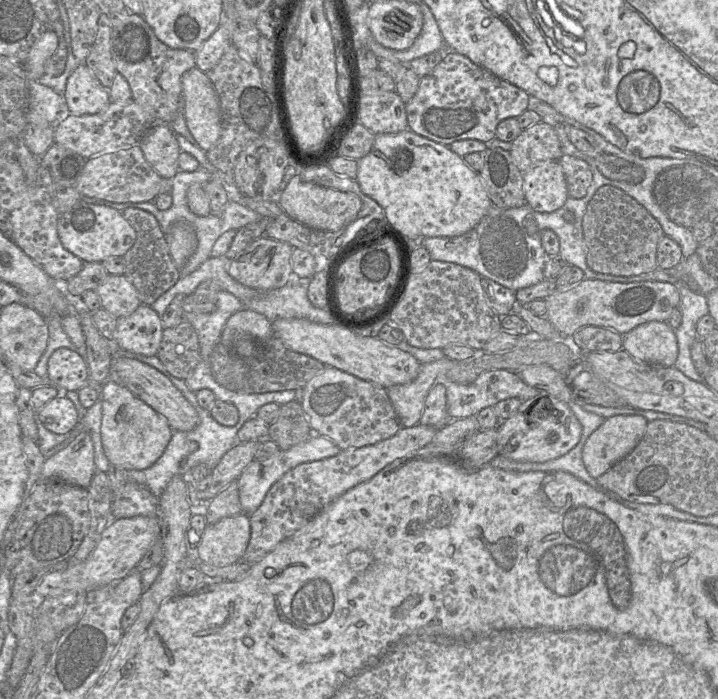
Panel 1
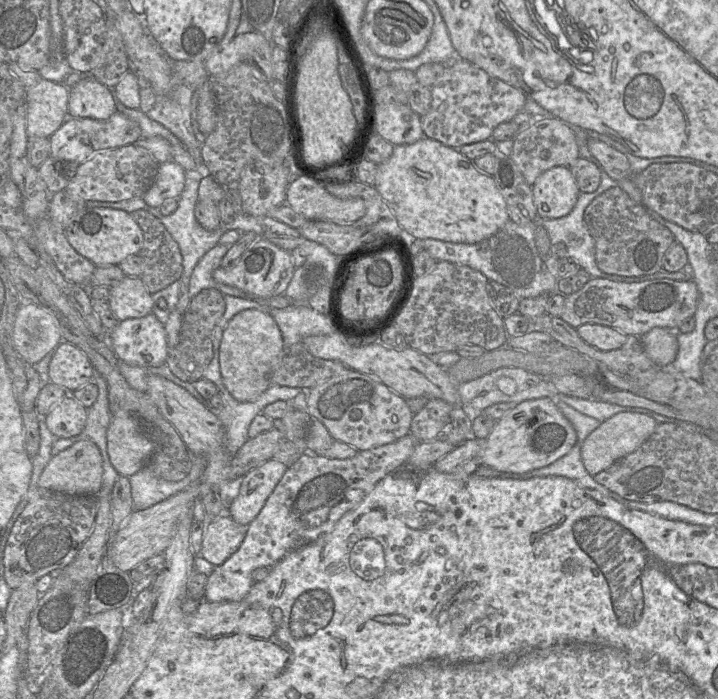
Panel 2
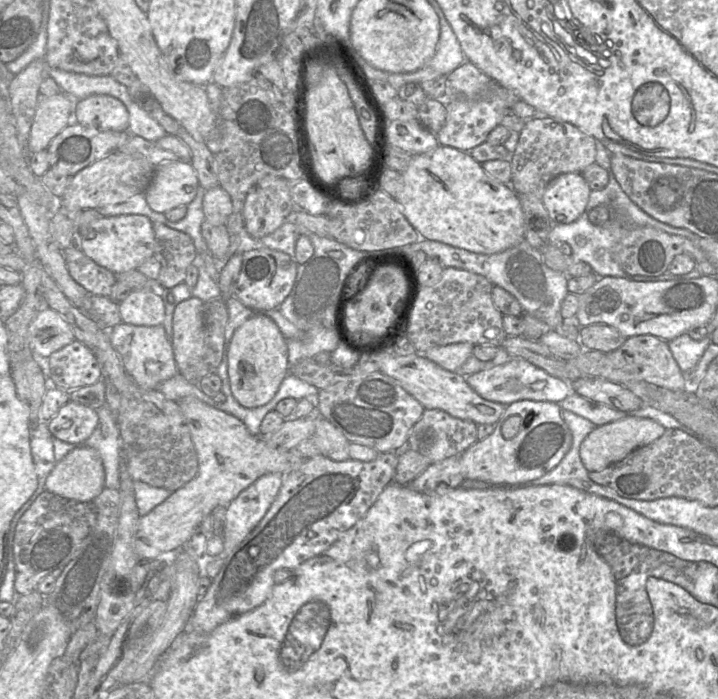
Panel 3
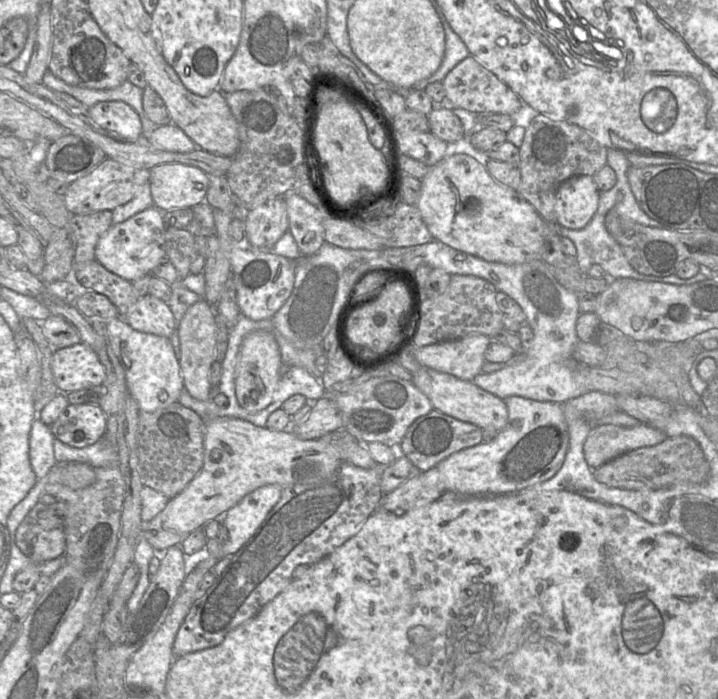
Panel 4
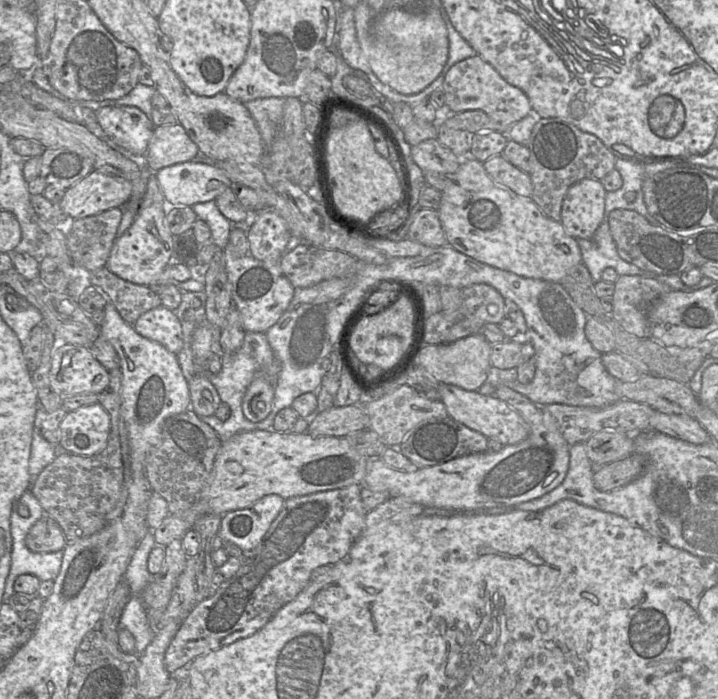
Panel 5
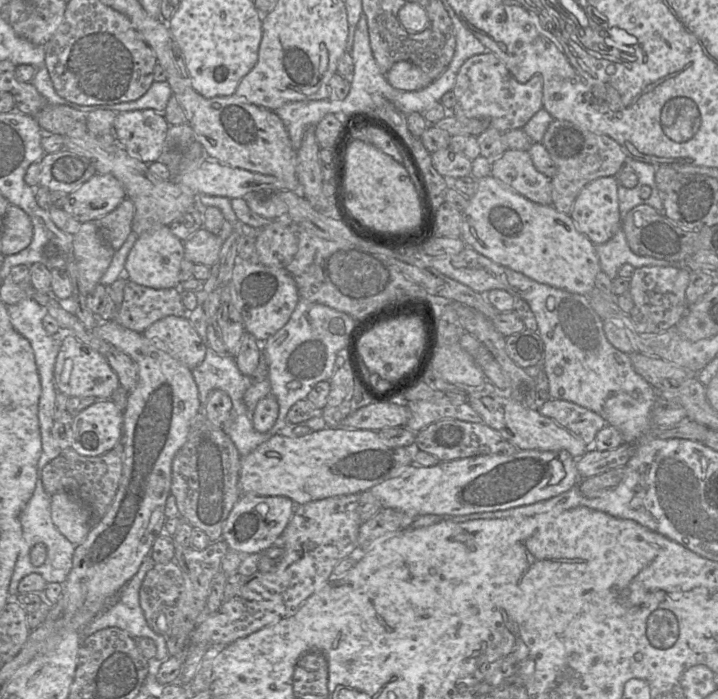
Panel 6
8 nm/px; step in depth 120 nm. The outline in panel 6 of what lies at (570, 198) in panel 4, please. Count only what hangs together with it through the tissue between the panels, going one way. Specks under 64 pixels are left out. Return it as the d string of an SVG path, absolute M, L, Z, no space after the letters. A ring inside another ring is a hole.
M601 177L588 183L578 194L571 218L595 245L608 242L621 227L616 177Z

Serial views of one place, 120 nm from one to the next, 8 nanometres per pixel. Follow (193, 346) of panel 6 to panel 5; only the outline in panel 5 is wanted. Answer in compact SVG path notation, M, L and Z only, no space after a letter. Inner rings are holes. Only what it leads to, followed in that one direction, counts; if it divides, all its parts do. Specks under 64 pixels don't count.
M161 305L142 314L133 328L143 337L162 344L174 354L184 346L182 326L174 310Z

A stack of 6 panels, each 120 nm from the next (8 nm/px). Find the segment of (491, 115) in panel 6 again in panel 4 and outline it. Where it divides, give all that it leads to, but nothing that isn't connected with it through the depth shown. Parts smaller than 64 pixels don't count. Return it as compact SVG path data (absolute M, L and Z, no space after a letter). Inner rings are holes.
M470 55L445 76L442 84L446 97L453 105L469 112L494 112L511 116L523 106L521 99L505 83Z

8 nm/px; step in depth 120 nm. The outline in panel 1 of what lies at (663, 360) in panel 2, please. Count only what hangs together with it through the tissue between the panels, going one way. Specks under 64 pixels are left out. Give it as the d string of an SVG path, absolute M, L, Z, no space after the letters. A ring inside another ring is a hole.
M663 321L641 324L623 335L623 350L642 362L672 367L678 357L675 330Z

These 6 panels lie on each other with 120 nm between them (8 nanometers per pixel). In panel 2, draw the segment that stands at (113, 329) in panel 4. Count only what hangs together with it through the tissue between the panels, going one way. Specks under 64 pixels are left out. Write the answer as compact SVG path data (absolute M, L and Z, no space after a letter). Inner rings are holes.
M154 313L120 321L108 338L119 361L142 368L166 363L168 343L165 325Z

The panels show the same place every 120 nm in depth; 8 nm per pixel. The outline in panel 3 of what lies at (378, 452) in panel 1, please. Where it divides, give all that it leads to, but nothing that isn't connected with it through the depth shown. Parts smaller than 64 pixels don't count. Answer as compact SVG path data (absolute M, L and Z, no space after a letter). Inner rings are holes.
M394 451L378 453L377 458L369 462L353 459L333 461L320 454L304 459L298 467L287 472L262 520L225 558L207 592L200 596L192 614L191 629L208 634L222 623L263 604L275 586L274 575L278 570L294 570L303 562L320 555L365 516L383 489L393 482L397 464L398 455Z

